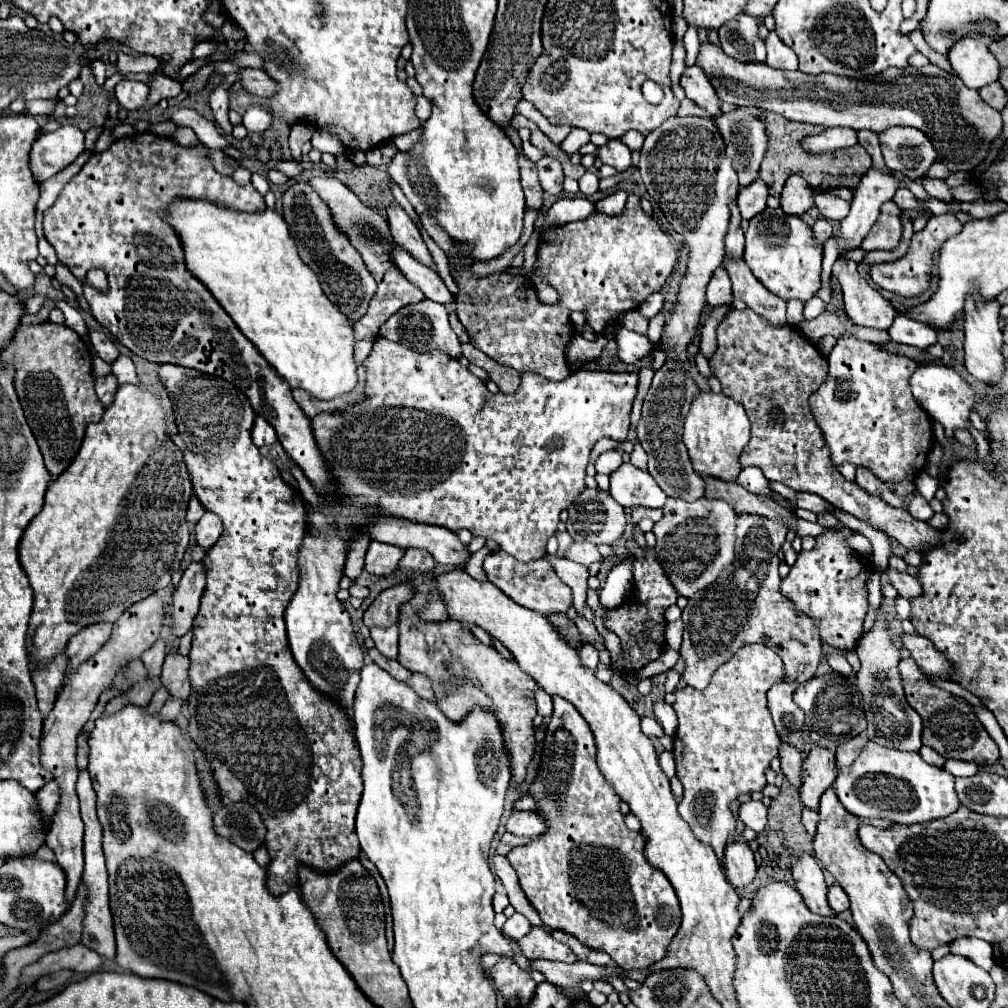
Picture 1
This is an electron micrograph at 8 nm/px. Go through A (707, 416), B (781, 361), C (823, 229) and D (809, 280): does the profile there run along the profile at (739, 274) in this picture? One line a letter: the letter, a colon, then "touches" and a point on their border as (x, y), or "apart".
A: apart
B: touches (765, 318)
C: apart
D: touches (761, 282)

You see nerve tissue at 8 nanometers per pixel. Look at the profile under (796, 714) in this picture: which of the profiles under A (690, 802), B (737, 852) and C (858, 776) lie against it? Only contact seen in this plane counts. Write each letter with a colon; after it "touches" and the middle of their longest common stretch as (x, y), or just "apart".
A: touches (770, 711)
B: apart
C: apart

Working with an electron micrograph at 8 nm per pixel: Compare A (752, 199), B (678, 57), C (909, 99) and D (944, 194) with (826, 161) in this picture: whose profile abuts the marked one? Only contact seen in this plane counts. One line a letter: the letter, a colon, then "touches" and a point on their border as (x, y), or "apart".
A: touches (764, 183)
B: apart
C: touches (792, 119)
D: apart

